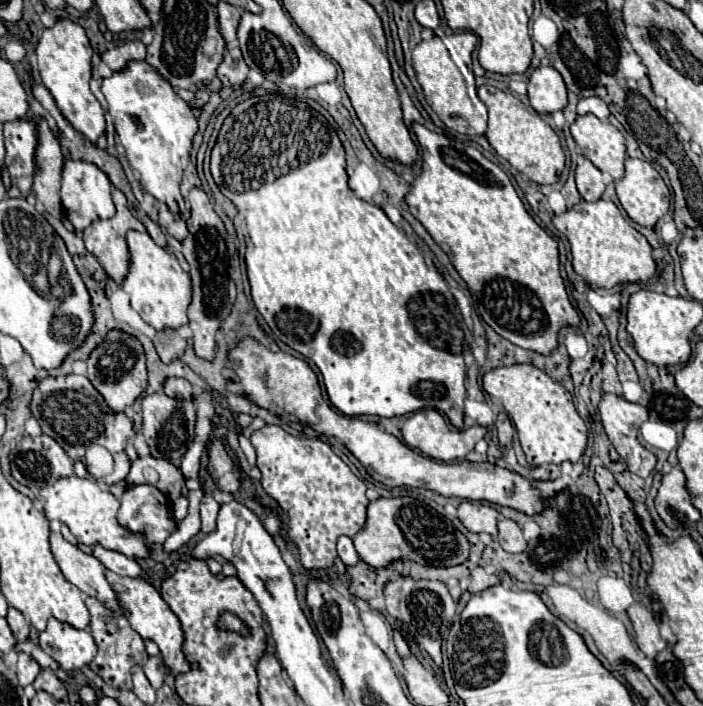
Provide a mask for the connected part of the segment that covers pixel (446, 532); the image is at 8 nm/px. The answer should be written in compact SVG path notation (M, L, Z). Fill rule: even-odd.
M411 496L377 498L369 502L367 522L353 536L353 544L359 558L375 568L385 566L395 558L411 558L419 564L431 566L453 566L465 562L469 556L469 542L451 520Z

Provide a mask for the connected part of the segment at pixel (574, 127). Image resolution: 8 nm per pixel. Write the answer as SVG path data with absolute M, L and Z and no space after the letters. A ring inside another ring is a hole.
M591 114L577 116L571 124L571 134L583 156L587 156L601 172L609 174L613 180L623 178L627 146L623 134L611 122L603 122Z

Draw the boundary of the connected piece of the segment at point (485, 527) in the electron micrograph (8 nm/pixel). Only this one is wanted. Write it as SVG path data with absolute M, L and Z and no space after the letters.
M465 500L457 508L457 518L469 532L487 532L493 538L497 536L497 516L499 512L483 502Z

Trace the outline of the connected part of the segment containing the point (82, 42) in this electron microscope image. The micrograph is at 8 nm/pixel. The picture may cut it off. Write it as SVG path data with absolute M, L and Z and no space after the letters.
M59 18L53 28L45 28L39 44L35 48L37 52L37 64L39 74L45 84L45 88L53 94L61 114L91 142L97 142L97 138L103 134L106 128L103 108L99 100L93 96L89 88L91 80L91 46L85 36L85 30L81 24L71 22L69 18Z

